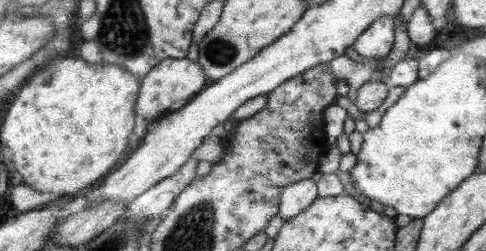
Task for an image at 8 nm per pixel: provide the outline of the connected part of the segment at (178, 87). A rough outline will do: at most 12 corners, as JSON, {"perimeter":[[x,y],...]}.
{"perimeter":[[168,58],[142,79],[136,116],[151,125],[209,82],[198,62]]}

